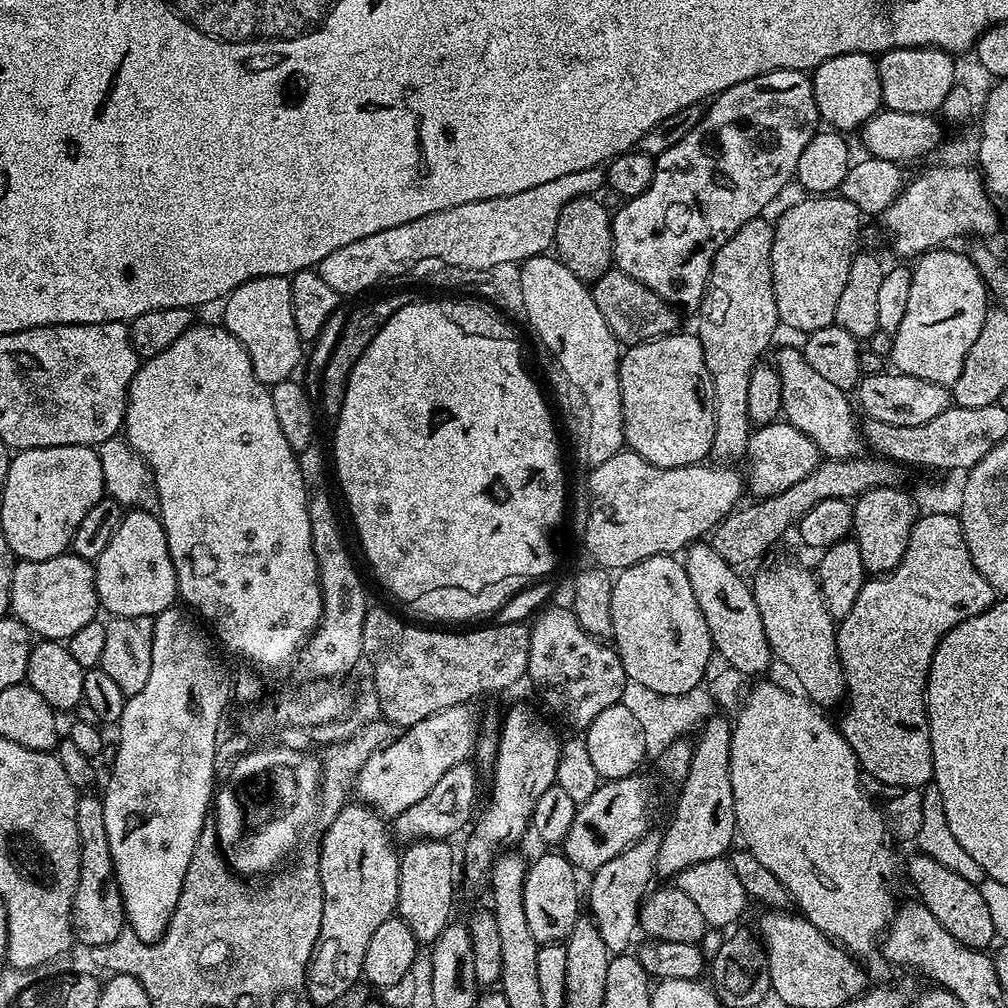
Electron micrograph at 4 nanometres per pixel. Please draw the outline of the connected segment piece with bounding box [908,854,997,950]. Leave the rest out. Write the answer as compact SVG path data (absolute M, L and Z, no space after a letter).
M915 854L908 860L908 876L916 887L919 903L929 908L930 913L954 936L963 947L987 949L991 940L997 939L994 922L990 922L990 909L982 899L979 883L954 874L934 858Z

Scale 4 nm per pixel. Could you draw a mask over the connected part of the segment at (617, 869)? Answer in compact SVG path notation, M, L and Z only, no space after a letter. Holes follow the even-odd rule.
M659 831L645 832L635 844L622 850L614 858L610 858L606 866L598 866L595 872L591 873L592 885L588 888L588 896L586 892L586 908L609 953L627 953L633 943L632 935L637 935L640 906L649 891L648 883L654 880L660 838ZM628 943L630 943L629 948Z

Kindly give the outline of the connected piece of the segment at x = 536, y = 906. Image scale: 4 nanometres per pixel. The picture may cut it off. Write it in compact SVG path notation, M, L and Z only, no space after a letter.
M548 850L545 856L527 865L524 873L524 893L522 906L526 912L526 926L530 926L530 934L536 939L537 945L554 944L567 940L575 920L582 912L582 896L576 893L576 876L573 866L564 855L556 850Z

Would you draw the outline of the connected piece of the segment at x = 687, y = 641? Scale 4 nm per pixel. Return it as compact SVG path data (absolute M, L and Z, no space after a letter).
M675 555L646 558L634 566L619 569L612 581L610 618L610 636L629 681L666 696L686 694L702 684L712 656L714 660L712 635L702 610L698 610L698 601L694 599L694 590L690 590L690 578L686 578L684 565Z

